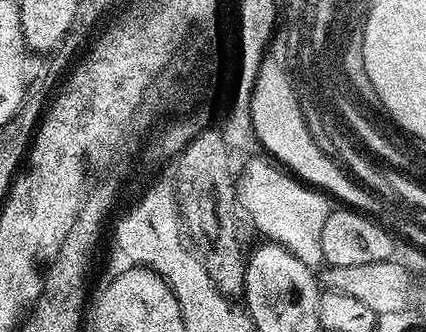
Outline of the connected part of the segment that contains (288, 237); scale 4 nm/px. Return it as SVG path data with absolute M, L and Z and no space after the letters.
M264 156L250 157L244 162L245 170L235 181L235 197L245 208L253 225L274 245L282 245L299 263L317 267L324 262L320 233L328 219L331 201L324 192L302 183L293 173Z

